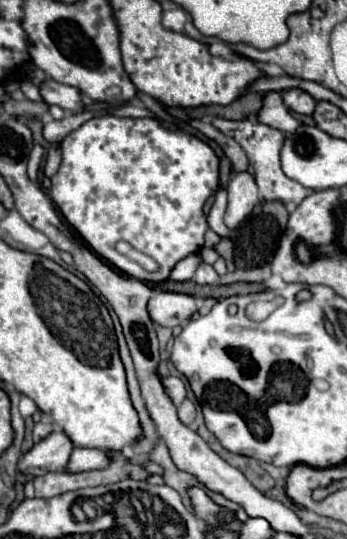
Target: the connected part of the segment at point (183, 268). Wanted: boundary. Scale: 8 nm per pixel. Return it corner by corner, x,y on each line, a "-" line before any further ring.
190,254
188,258
184,258
184,260
180,260
180,262
176,264
172,269
170,279
178,282
192,280
200,262
202,262
202,258
200,258
198,254

